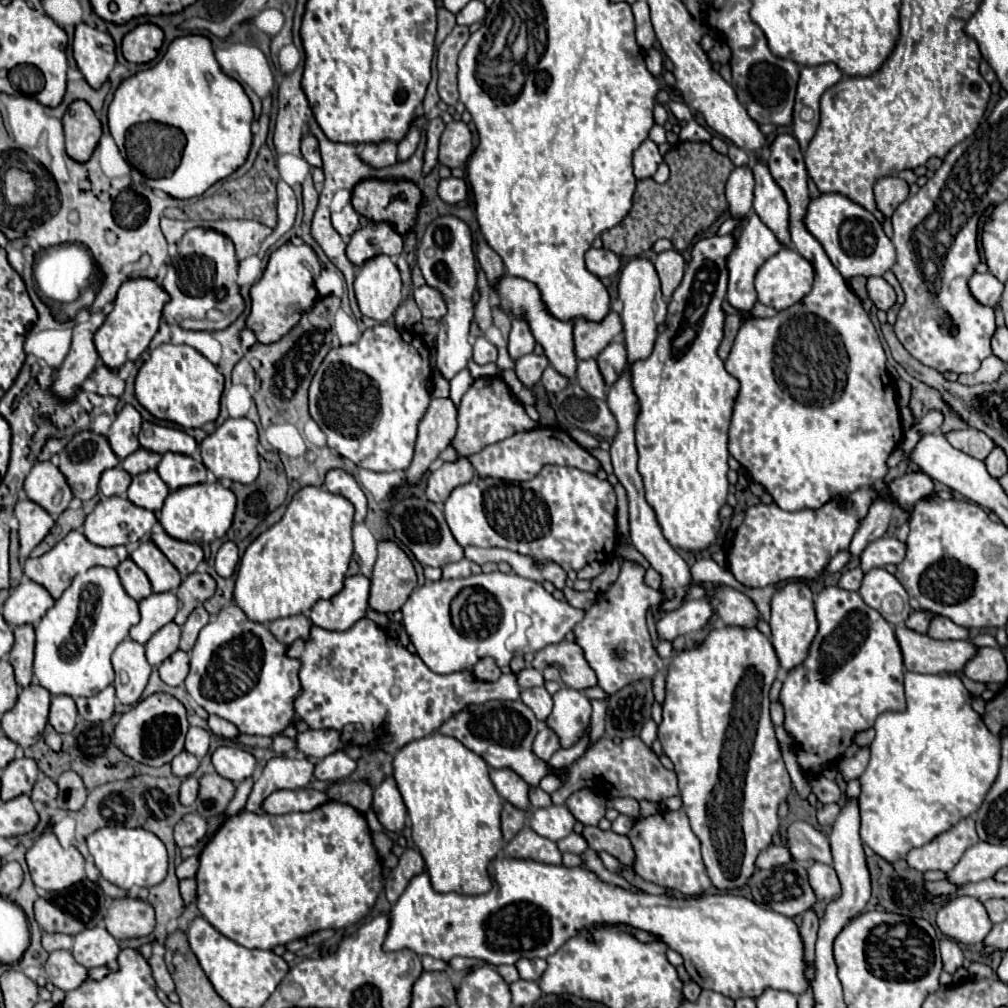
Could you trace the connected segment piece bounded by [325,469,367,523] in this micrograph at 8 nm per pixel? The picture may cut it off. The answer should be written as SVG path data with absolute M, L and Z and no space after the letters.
M331 469L331 471L327 471L325 487L331 493L343 495L343 497L347 497L353 503L353 507L355 507L355 523L359 523L359 521L365 519L367 499L365 499L365 493L361 491L359 483L353 479L351 473L347 473L343 469Z

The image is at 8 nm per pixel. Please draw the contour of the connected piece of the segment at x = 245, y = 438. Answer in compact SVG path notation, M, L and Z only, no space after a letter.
M227 419L215 433L207 435L201 441L201 457L203 465L213 471L217 479L229 477L237 483L253 483L259 475L259 453L257 453L257 427L253 421L241 419Z

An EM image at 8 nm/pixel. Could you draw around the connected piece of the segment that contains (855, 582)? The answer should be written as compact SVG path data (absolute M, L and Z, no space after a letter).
M853 567L849 571L845 571L839 579L839 587L841 589L847 589L847 591L857 591L859 589L859 583L863 579L863 571L859 567Z

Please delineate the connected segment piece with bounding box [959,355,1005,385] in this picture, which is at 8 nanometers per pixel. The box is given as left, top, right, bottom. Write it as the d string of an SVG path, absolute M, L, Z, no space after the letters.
M995 355L987 357L981 363L981 369L973 375L959 375L959 383L963 385L975 385L975 383L993 383L995 379L1001 377L1001 373L1005 371L1005 363L1001 359L997 359Z

